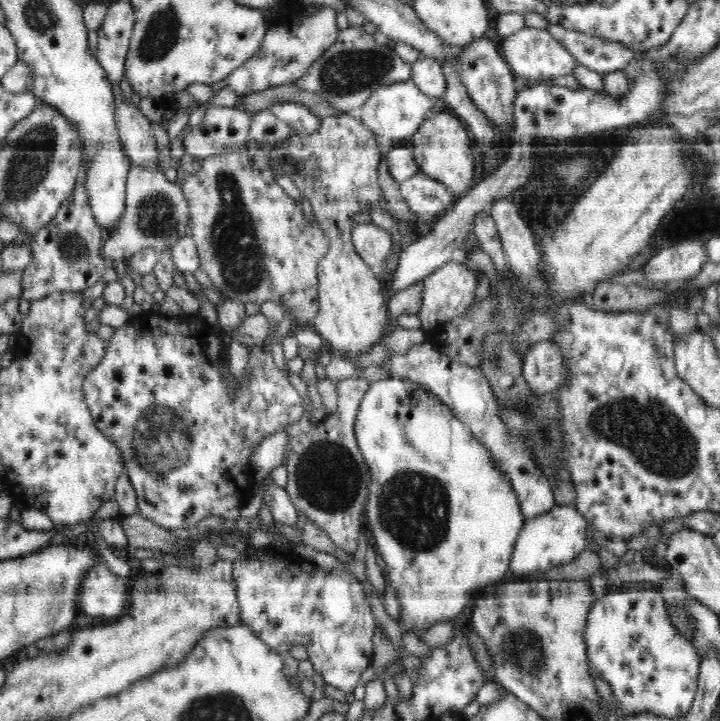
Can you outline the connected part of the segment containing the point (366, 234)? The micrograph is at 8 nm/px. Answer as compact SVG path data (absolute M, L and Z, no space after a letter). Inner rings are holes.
M372 221L368 224L355 224L355 230L352 231L352 245L376 274L386 267L386 260L394 247L391 234L381 230Z

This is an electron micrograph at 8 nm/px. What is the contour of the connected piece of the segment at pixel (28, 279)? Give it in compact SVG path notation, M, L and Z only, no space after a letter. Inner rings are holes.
M78 184L72 189L70 196L57 208L55 218L47 225L36 232L35 240L31 242L32 262L22 274L20 298L30 303L56 291L83 292L95 284L109 264L101 253L104 237L92 215L84 184Z

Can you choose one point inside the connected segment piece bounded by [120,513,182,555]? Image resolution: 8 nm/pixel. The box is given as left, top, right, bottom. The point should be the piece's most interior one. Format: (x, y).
(141, 532)

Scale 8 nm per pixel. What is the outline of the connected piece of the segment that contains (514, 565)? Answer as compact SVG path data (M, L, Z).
M554 505L547 513L526 520L516 540L510 558L510 572L507 580L518 580L549 568L574 560L587 549L586 536L592 530L590 522L572 505Z

